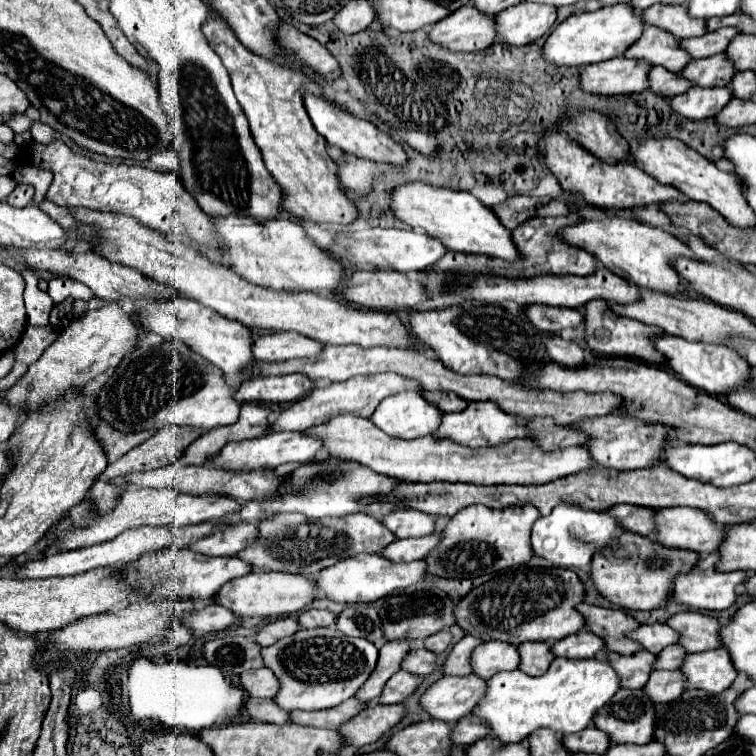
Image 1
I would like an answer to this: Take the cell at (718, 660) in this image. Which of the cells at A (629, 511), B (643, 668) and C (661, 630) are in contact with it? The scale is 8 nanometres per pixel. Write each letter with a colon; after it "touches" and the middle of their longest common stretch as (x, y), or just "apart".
A: apart
B: apart
C: apart

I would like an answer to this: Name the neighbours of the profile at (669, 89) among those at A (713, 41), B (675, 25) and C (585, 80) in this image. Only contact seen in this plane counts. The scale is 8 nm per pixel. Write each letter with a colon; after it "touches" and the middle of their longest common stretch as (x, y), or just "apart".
A: apart
B: apart
C: touches (647, 78)

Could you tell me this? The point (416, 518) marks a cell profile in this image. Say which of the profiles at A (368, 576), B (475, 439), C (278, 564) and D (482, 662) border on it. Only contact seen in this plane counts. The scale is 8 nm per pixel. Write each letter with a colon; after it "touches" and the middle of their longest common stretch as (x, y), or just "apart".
A: apart
B: apart
C: touches (387, 529)
D: apart

